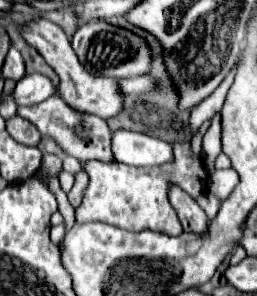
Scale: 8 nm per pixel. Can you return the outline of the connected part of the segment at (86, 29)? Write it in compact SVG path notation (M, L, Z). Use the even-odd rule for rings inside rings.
M94 20L88 24L80 24L78 30L72 36L72 48L78 54L78 58L84 58L84 68L92 72L94 76L110 76L110 78L136 78L144 76L152 68L152 50L146 42L146 38L108 24L104 20Z

